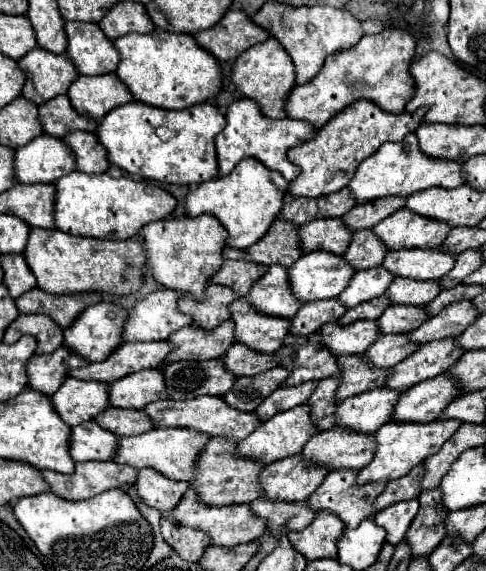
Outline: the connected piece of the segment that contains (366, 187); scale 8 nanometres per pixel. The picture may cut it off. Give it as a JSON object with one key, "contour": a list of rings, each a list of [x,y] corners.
{"contour":[[[407,135],[401,143],[383,143],[379,151],[371,157],[367,157],[357,173],[353,175],[349,189],[355,195],[357,203],[367,203],[379,197],[387,195],[403,195],[409,197],[415,191],[423,191],[429,187],[445,187],[453,189],[463,185],[463,173],[459,173],[461,161],[431,161],[431,157],[425,157],[425,153],[419,149],[419,141],[413,135]]]}

